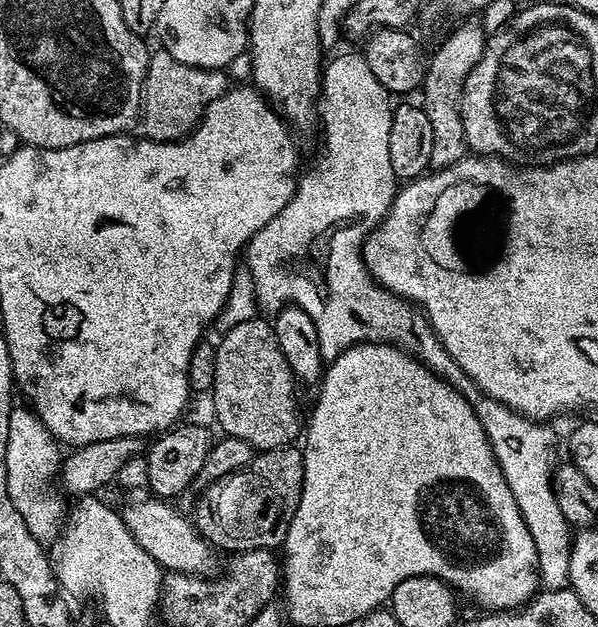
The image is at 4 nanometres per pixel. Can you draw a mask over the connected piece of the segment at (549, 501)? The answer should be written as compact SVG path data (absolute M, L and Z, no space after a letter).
M362 52L356 53L339 53L335 58L326 62L325 68L321 73L321 88L319 90L319 99L317 102L317 117L323 121L323 154L319 157L319 166L312 173L304 172L298 178L295 186L295 194L293 199L289 199L289 203L283 210L278 213L273 219L269 219L269 223L265 223L265 227L261 227L261 231L257 231L257 235L253 235L253 239L247 245L245 250L245 269L250 273L253 281L253 287L256 293L256 303L260 310L263 309L267 315L274 315L283 308L284 305L290 303L299 305L305 311L305 315L309 315L309 319L313 319L313 327L317 327L317 343L321 345L321 355L324 362L330 363L334 361L338 353L342 353L344 349L353 347L365 341L373 341L376 343L386 343L395 345L398 349L408 353L410 357L417 357L422 361L425 368L431 372L439 374L447 384L451 385L463 396L465 400L473 407L473 411L477 415L477 419L481 423L481 427L485 431L485 435L491 444L493 455L497 459L497 463L501 467L501 471L505 475L505 483L509 483L509 491L513 491L513 499L517 501L517 507L521 511L521 515L525 519L525 527L529 529L529 535L533 537L533 543L537 547L537 563L539 564L539 579L543 589L565 589L568 588L571 576L569 575L569 559L571 558L571 542L573 540L572 526L568 525L565 515L561 515L561 507L557 507L557 499L555 498L555 488L551 486L553 476L553 466L556 464L555 458L555 433L546 424L538 421L530 421L527 417L522 417L519 413L514 413L508 405L503 405L500 401L495 401L492 397L487 396L483 390L477 387L477 383L467 380L466 375L461 371L461 367L457 367L457 363L453 359L453 355L449 355L449 351L445 351L445 347L441 343L439 336L433 331L431 322L427 319L427 314L422 308L416 307L412 302L404 301L396 293L391 293L383 288L370 273L367 272L367 266L361 260L361 253L356 246L364 240L365 229L362 229L359 224L366 219L367 213L379 213L378 215L386 214L389 208L389 195L394 194L397 189L395 180L395 172L393 171L393 163L389 163L389 131L393 127L393 108L392 94L387 92L387 89L381 83L377 83L377 75L373 75L373 71L369 71L369 63L363 57Z

